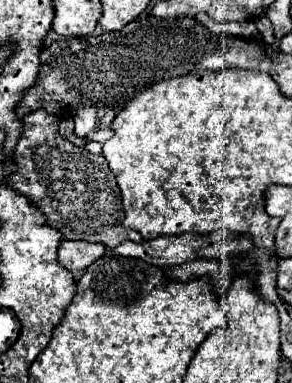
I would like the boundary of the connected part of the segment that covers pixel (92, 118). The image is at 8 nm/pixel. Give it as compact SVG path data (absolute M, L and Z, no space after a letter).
M86 105L86 107L78 107L76 115L74 115L74 123L76 123L76 129L74 133L78 137L86 137L88 133L96 131L98 129L98 115L96 115L96 109Z

